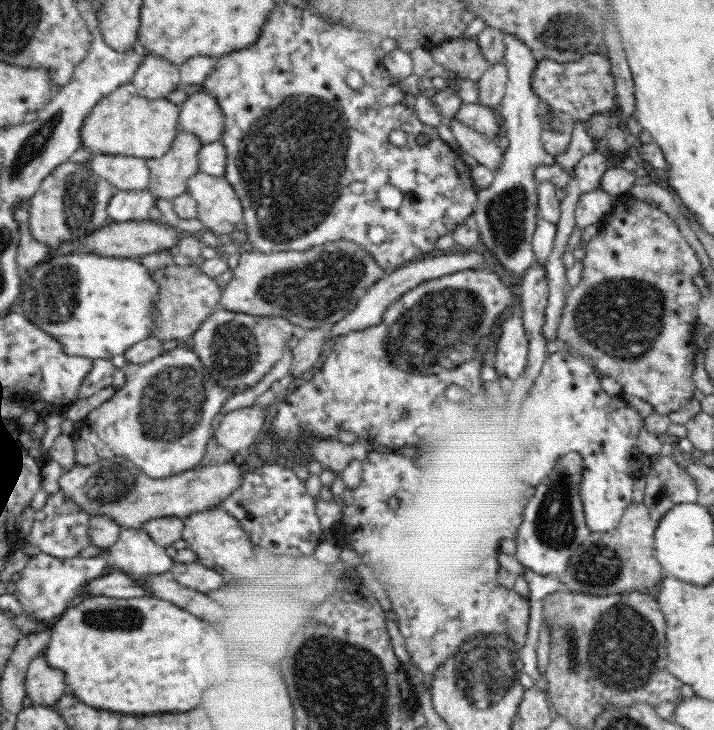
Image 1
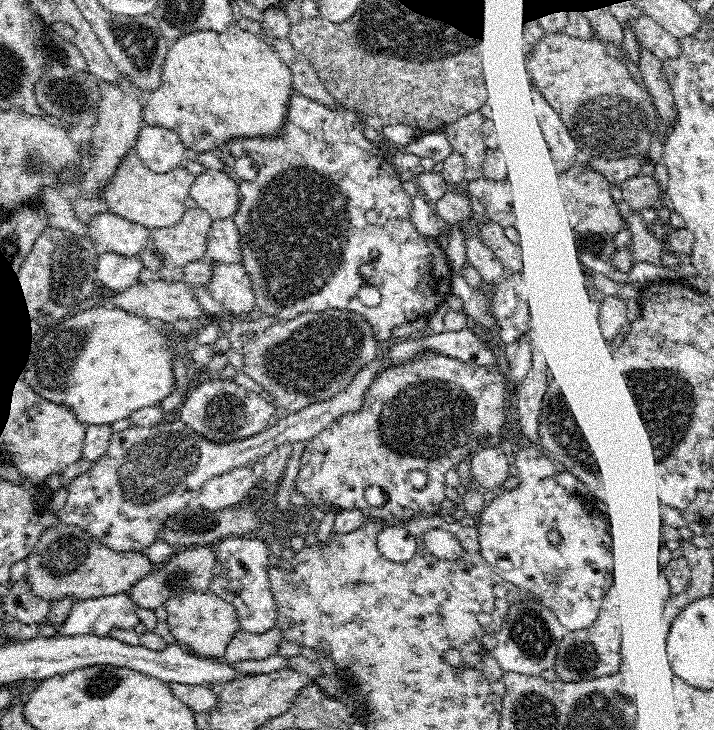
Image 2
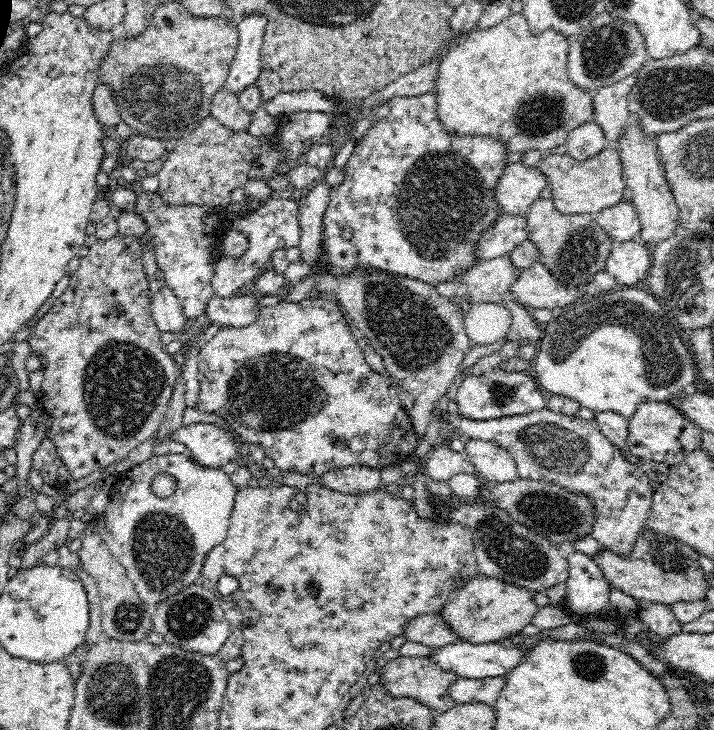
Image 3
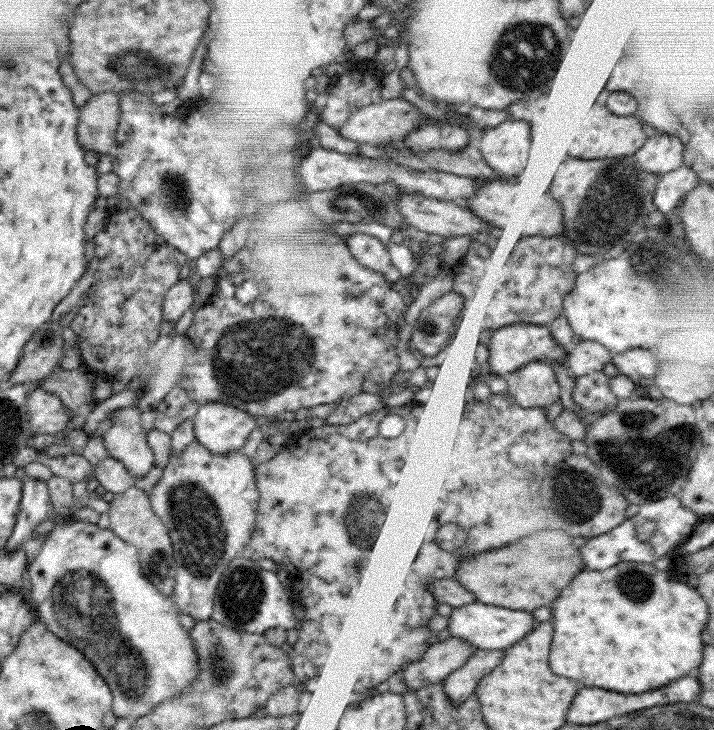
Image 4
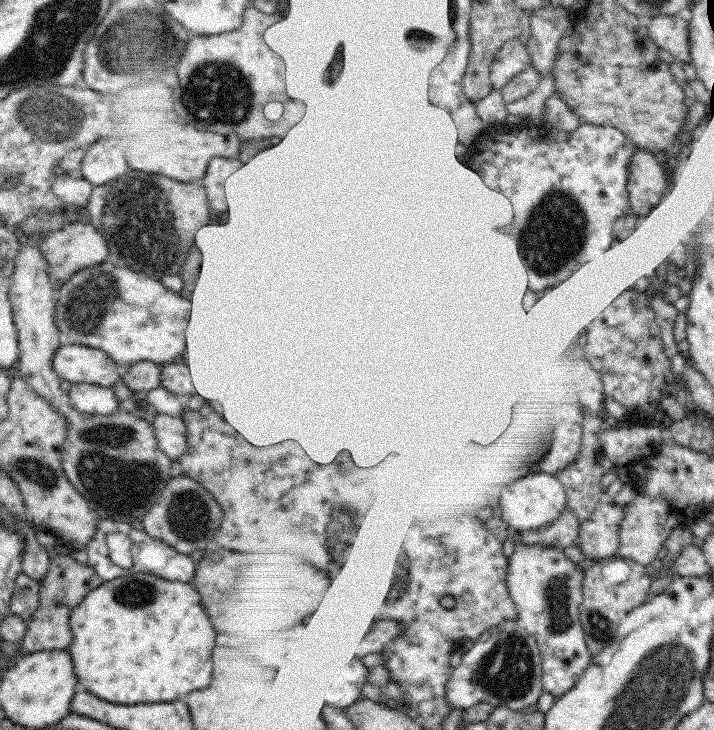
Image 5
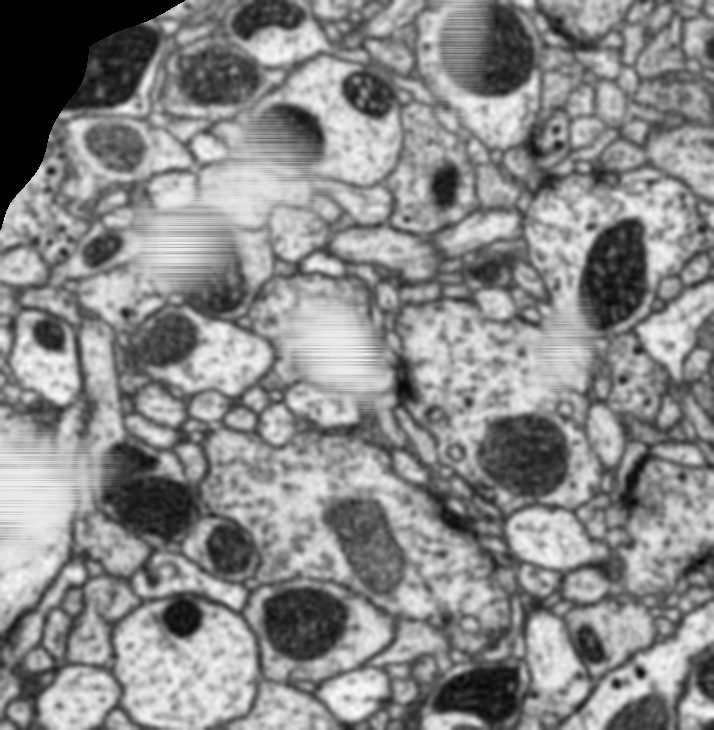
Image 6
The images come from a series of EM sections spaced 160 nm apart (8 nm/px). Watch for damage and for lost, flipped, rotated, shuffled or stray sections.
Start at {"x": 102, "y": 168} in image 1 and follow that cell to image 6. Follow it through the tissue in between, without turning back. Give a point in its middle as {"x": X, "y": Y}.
{"x": 176, "y": 191}

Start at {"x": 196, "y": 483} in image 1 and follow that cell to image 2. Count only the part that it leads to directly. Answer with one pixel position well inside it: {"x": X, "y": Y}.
{"x": 68, "y": 564}

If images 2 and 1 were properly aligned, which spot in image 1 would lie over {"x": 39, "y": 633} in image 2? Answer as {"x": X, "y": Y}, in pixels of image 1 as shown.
{"x": 69, "y": 572}

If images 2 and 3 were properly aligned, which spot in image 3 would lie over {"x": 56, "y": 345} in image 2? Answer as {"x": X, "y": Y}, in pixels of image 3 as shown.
{"x": 677, "y": 336}

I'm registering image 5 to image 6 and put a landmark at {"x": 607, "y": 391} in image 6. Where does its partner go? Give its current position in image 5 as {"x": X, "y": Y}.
{"x": 593, "y": 366}

